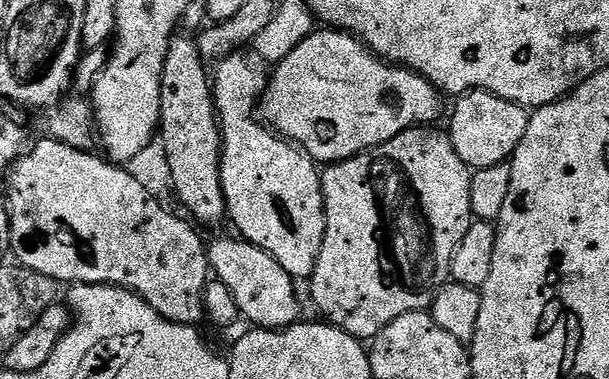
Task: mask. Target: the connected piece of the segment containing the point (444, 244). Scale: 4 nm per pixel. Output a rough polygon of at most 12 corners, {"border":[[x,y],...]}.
{"border":[[411,127],[321,172],[312,297],[359,341],[433,308],[471,168]]}

